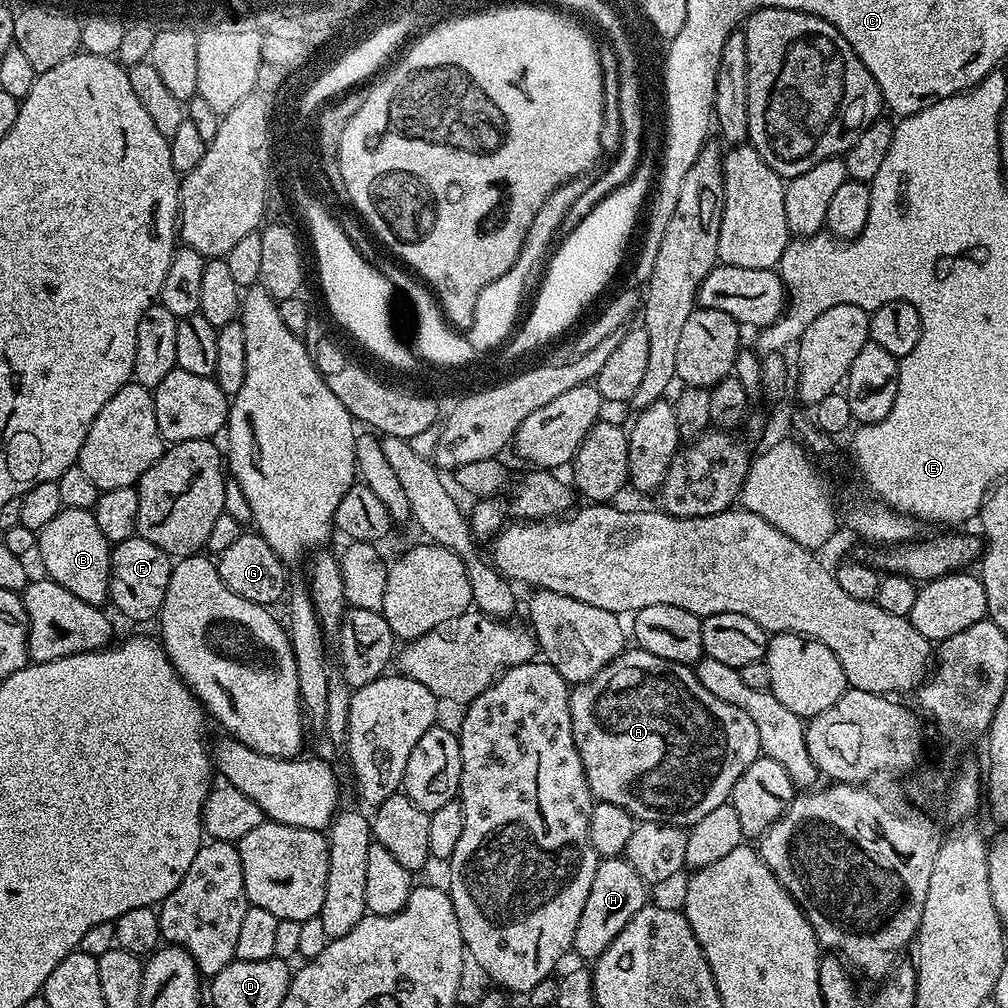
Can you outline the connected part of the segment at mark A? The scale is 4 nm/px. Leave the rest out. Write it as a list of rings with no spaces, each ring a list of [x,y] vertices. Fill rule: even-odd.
[[[639,646],[629,647],[588,681],[575,685],[568,701],[574,742],[593,797],[626,810],[636,822],[691,828],[710,810],[729,803],[734,782],[762,754],[760,732],[744,708],[714,698],[689,665],[658,658]]]

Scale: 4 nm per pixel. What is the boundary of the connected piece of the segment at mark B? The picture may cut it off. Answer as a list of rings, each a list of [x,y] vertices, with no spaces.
[[[64,507],[38,533],[35,551],[40,552],[40,564],[44,567],[43,575],[47,579],[58,582],[58,586],[66,586],[66,590],[70,590],[70,594],[77,598],[82,598],[82,602],[97,606],[109,603],[112,548],[106,534],[98,530],[95,511]]]

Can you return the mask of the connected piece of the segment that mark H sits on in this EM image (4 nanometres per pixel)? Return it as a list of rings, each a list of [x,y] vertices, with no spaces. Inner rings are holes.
[[[604,858],[597,863],[590,894],[586,894],[586,906],[582,906],[582,918],[578,918],[578,930],[574,930],[572,952],[580,955],[584,962],[594,962],[622,934],[626,922],[646,906],[646,885],[642,877],[623,858]]]

